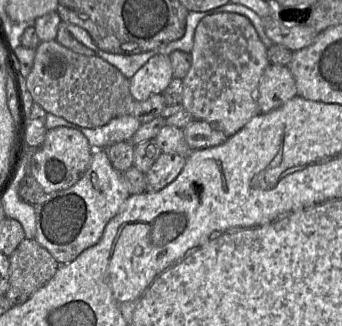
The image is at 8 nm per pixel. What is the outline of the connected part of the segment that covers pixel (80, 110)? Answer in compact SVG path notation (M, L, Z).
M56 40L41 41L33 67L25 78L33 101L47 113L85 128L97 128L116 118L116 108L130 92L130 81L115 66L98 56L85 56Z

